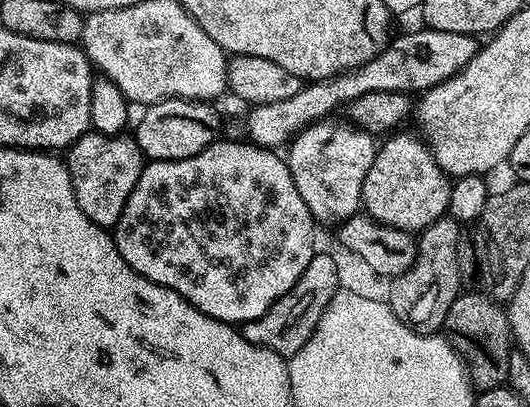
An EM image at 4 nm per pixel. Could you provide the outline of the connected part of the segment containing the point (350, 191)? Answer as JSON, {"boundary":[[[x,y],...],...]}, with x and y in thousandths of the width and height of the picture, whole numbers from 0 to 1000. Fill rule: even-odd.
{"boundary":[[[643,285],[589,300],[542,359],[542,396],[557,462],[564,462],[572,501],[579,501],[600,548],[642,550],[683,514],[685,442],[692,442],[692,423],[700,423],[700,403],[711,381],[713,351],[706,332],[664,295],[649,300],[636,287]]]}

